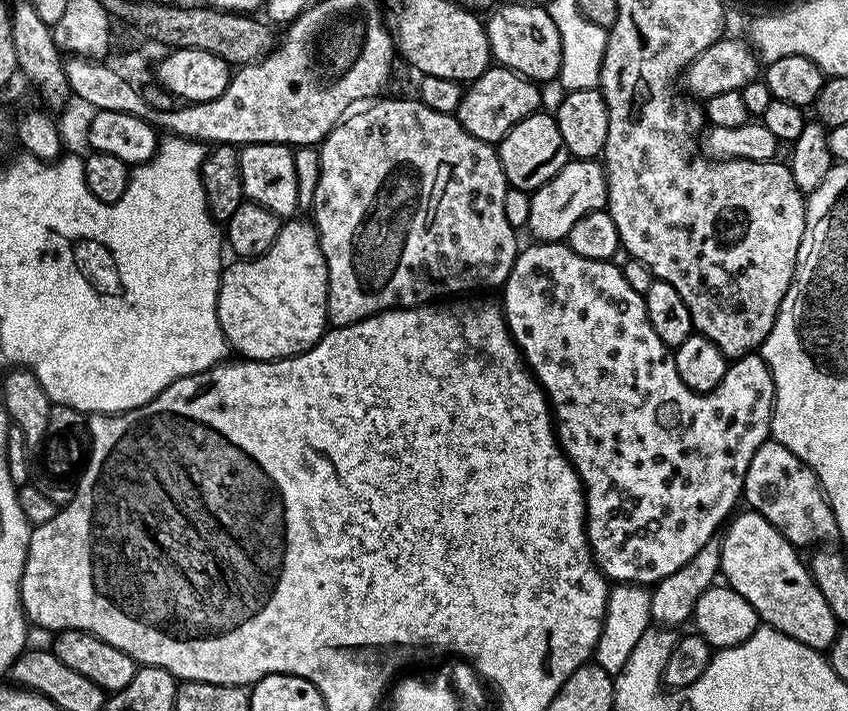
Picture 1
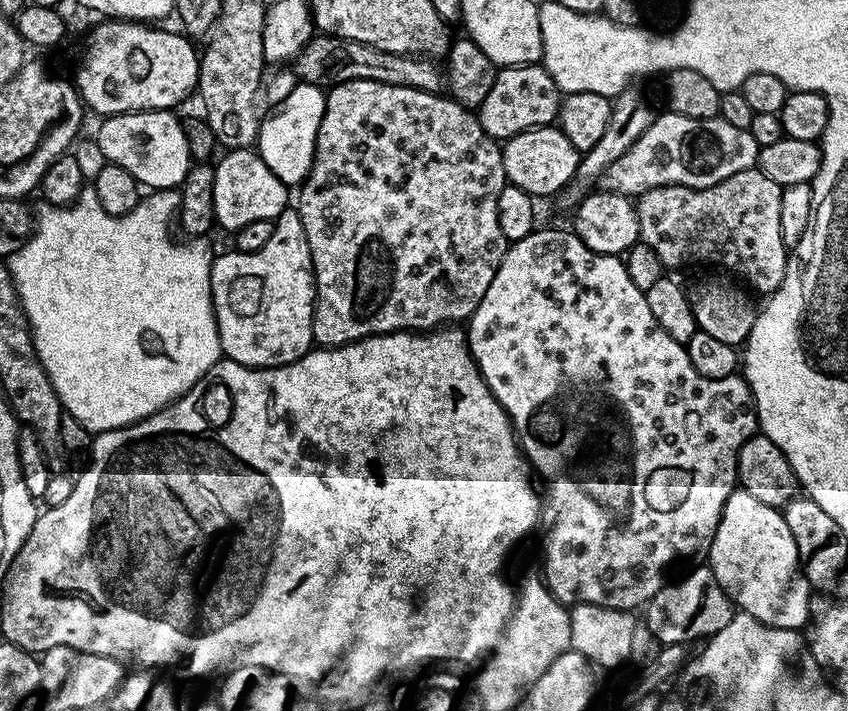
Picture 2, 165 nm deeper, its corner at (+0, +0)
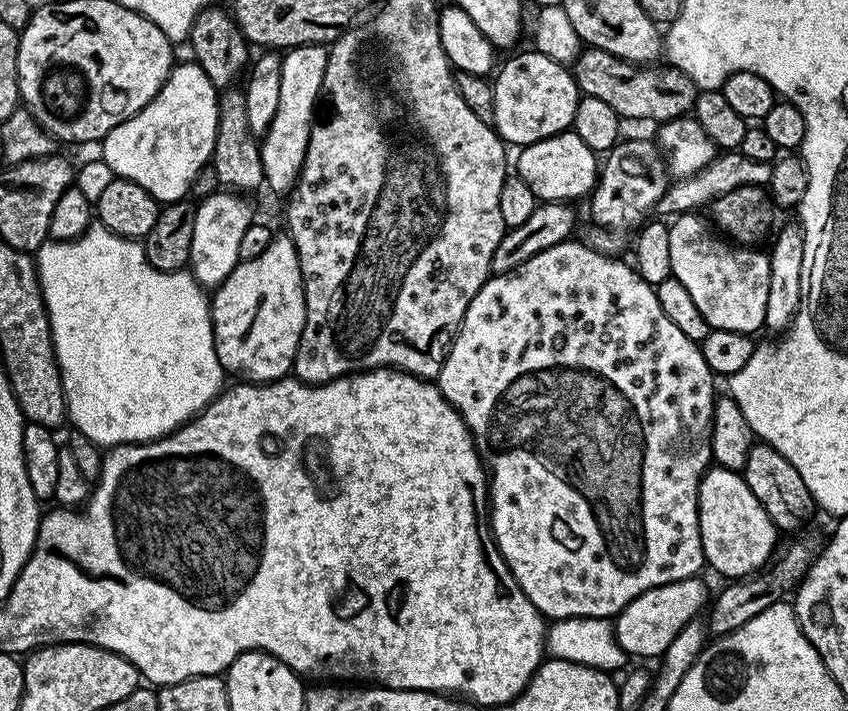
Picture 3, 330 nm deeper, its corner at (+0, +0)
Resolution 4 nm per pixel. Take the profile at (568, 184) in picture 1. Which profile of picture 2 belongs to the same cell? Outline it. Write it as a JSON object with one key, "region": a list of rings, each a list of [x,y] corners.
{"region":[[[671,110],[665,113],[665,116],[657,115],[656,121],[645,130],[642,138],[638,138],[638,142],[634,142],[634,146],[630,146],[626,154],[622,154],[622,158],[618,158],[618,162],[614,162],[604,172],[602,184],[607,191],[617,192],[629,198],[638,198],[651,188],[661,188],[671,184],[681,184],[687,188],[705,188],[714,186],[742,170],[757,167],[761,147],[760,143],[753,138],[751,131],[730,126],[730,122],[719,118],[699,120],[686,118]]]}

